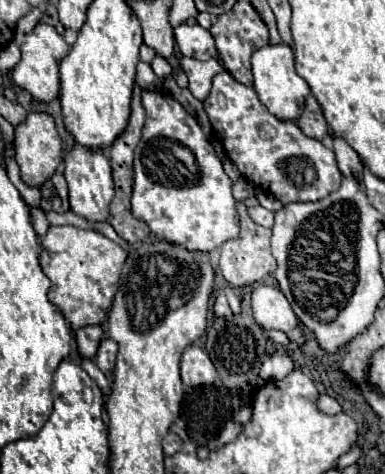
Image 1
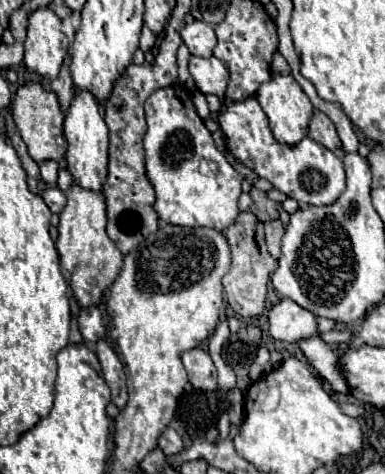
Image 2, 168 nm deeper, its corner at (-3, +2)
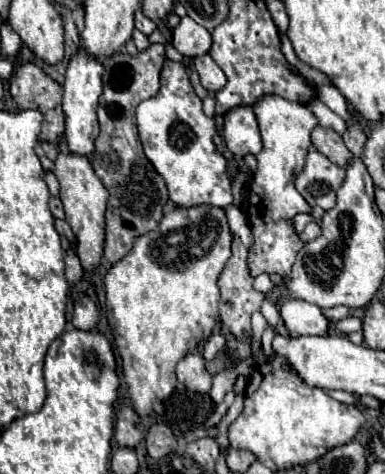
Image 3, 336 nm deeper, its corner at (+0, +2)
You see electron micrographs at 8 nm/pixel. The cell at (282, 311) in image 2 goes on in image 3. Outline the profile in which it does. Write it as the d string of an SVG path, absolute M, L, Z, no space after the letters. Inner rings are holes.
M284 300L280 306L282 320L290 336L322 336L328 332L330 322L324 318L322 310L304 300Z

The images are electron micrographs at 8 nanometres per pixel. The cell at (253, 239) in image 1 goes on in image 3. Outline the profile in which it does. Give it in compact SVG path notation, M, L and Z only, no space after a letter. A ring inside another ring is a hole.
M234 236L232 238L232 256L230 256L228 264L224 266L220 278L218 278L218 286L220 286L220 320L238 338L252 338L250 316L256 310L260 310L260 306L264 302L264 294L254 288L254 278L250 276L250 268L248 268L246 258L248 258L248 248L240 242L238 236Z

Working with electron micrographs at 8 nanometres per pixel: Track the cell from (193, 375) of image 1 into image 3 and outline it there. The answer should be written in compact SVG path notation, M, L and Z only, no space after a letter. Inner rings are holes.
M186 354L176 365L176 375L192 392L208 392L212 386L212 376L208 374L200 354Z

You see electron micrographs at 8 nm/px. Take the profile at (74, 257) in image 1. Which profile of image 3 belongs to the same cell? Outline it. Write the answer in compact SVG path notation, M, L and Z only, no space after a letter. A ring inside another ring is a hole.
M60 152L54 164L56 164L54 174L60 182L60 200L62 200L64 212L66 212L64 220L70 224L70 228L76 236L78 258L80 258L82 268L86 272L94 272L96 266L100 266L102 250L104 250L104 234L106 234L104 212L106 212L106 200L108 200L106 188L102 186L102 182L94 174L94 170L90 166L90 160L84 158L84 156L70 154L70 152L66 152L66 154Z

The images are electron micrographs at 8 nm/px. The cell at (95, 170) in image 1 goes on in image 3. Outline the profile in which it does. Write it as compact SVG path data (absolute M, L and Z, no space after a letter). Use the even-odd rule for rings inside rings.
M78 52L66 70L66 82L64 82L64 116L66 116L66 144L72 154L90 158L94 154L94 138L98 138L98 98L102 94L102 64L84 52Z

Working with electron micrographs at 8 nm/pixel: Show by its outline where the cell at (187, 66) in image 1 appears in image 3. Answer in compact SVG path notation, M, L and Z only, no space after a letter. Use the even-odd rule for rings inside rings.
M208 54L194 58L194 70L200 74L200 82L208 92L218 92L224 88L226 76Z

